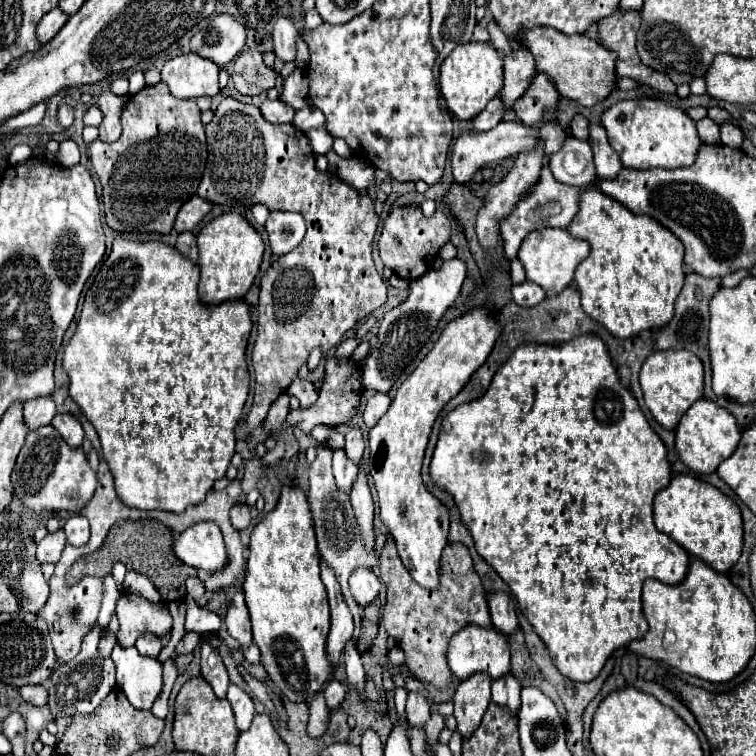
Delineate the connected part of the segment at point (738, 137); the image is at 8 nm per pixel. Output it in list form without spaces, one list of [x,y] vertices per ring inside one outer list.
[[[723,122],[719,126],[721,130],[721,142],[727,144],[727,146],[733,146],[733,148],[741,148],[741,142],[743,142],[743,132],[741,128],[737,128],[735,124],[729,124],[729,122]]]

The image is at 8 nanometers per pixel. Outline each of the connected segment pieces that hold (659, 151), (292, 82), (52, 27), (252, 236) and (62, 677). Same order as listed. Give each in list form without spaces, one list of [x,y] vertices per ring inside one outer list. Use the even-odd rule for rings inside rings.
[[[655,98],[621,100],[603,112],[601,124],[607,130],[609,144],[619,154],[625,168],[649,170],[649,168],[679,168],[693,164],[695,152],[701,144],[695,122],[679,106],[667,104]]]
[[[295,68],[283,84],[281,100],[295,110],[301,110],[307,104],[307,80],[303,80],[303,70]]]
[[[53,8],[51,12],[47,12],[43,18],[41,18],[41,22],[39,22],[39,26],[37,26],[37,38],[39,38],[39,42],[41,44],[45,44],[45,42],[49,42],[59,30],[61,30],[61,26],[67,22],[67,14],[65,12],[61,12],[59,8]]]
[[[225,212],[201,228],[197,236],[197,246],[201,268],[199,298],[205,304],[221,304],[225,300],[243,298],[259,272],[265,252],[265,244],[257,230],[243,216],[235,212]]]
[[[101,626],[95,628],[95,632],[87,634],[87,640],[83,642],[83,652],[79,652],[79,656],[71,660],[71,664],[63,664],[51,674],[47,706],[55,720],[61,716],[71,716],[75,712],[91,714],[97,708],[97,704],[115,688],[115,664],[111,658],[99,658],[99,638]]]

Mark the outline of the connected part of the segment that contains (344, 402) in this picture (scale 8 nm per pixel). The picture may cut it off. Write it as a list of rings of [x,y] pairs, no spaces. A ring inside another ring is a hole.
[[[329,356],[327,364],[325,364],[325,384],[319,390],[319,400],[313,406],[309,406],[309,408],[289,410],[289,414],[285,418],[285,426],[299,428],[301,432],[309,434],[319,424],[335,424],[335,426],[337,424],[345,424],[355,414],[355,410],[359,406],[359,400],[361,400],[361,394],[363,394],[361,366],[357,366],[351,360],[337,362],[335,356]]]

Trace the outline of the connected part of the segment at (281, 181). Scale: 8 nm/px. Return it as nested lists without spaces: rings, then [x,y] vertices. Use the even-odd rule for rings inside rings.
[[[233,96],[223,98],[215,110],[213,120],[205,126],[205,132],[209,160],[197,190],[201,198],[229,208],[263,204],[269,210],[291,210],[301,214],[307,224],[307,234],[303,242],[287,256],[275,260],[261,278],[257,304],[257,340],[251,356],[251,364],[255,370],[253,406],[247,414],[247,420],[239,420],[235,428],[235,438],[247,442],[253,436],[255,428],[267,416],[269,406],[289,388],[289,384],[297,376],[297,370],[307,362],[309,354],[315,348],[321,348],[325,356],[341,342],[347,330],[351,330],[359,320],[385,304],[387,286],[375,270],[371,258],[379,214],[375,212],[373,200],[369,196],[361,196],[353,186],[345,184],[333,172],[317,172],[315,152],[311,152],[311,144],[301,130],[297,130],[293,124],[269,124],[261,116],[259,108],[253,104],[239,102]]]

